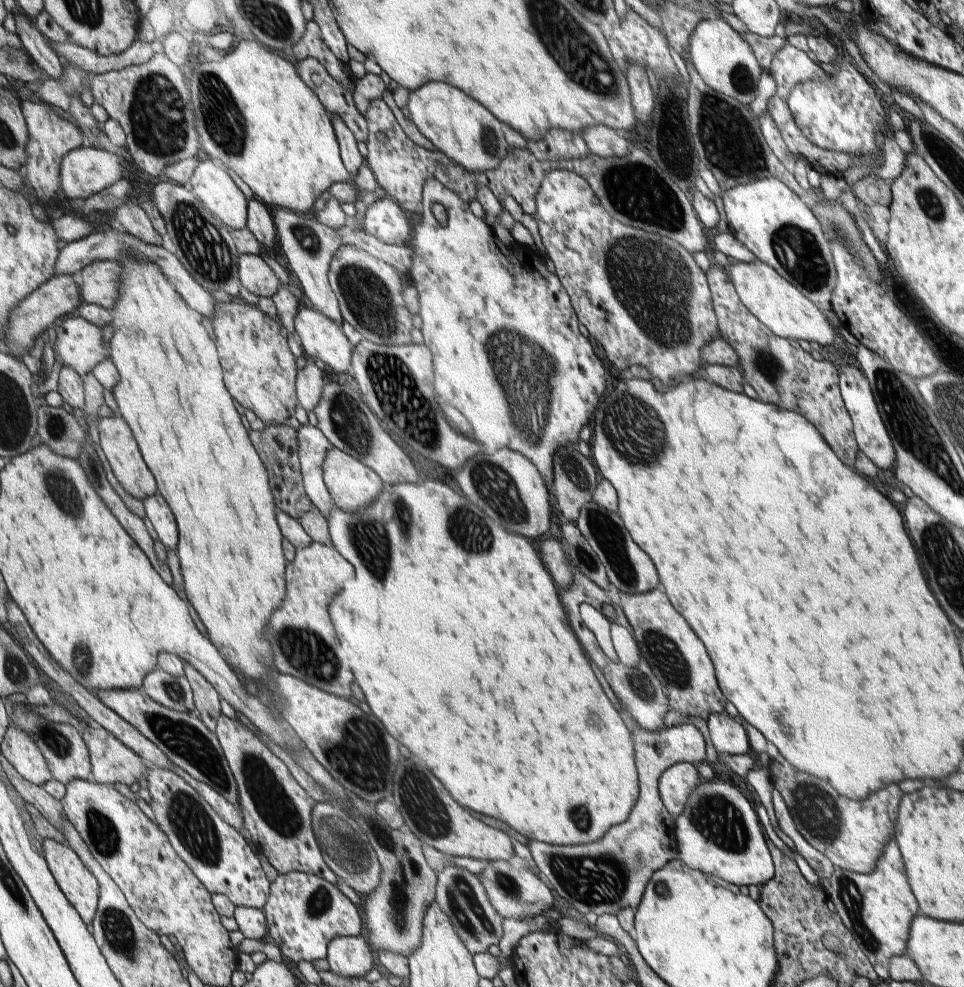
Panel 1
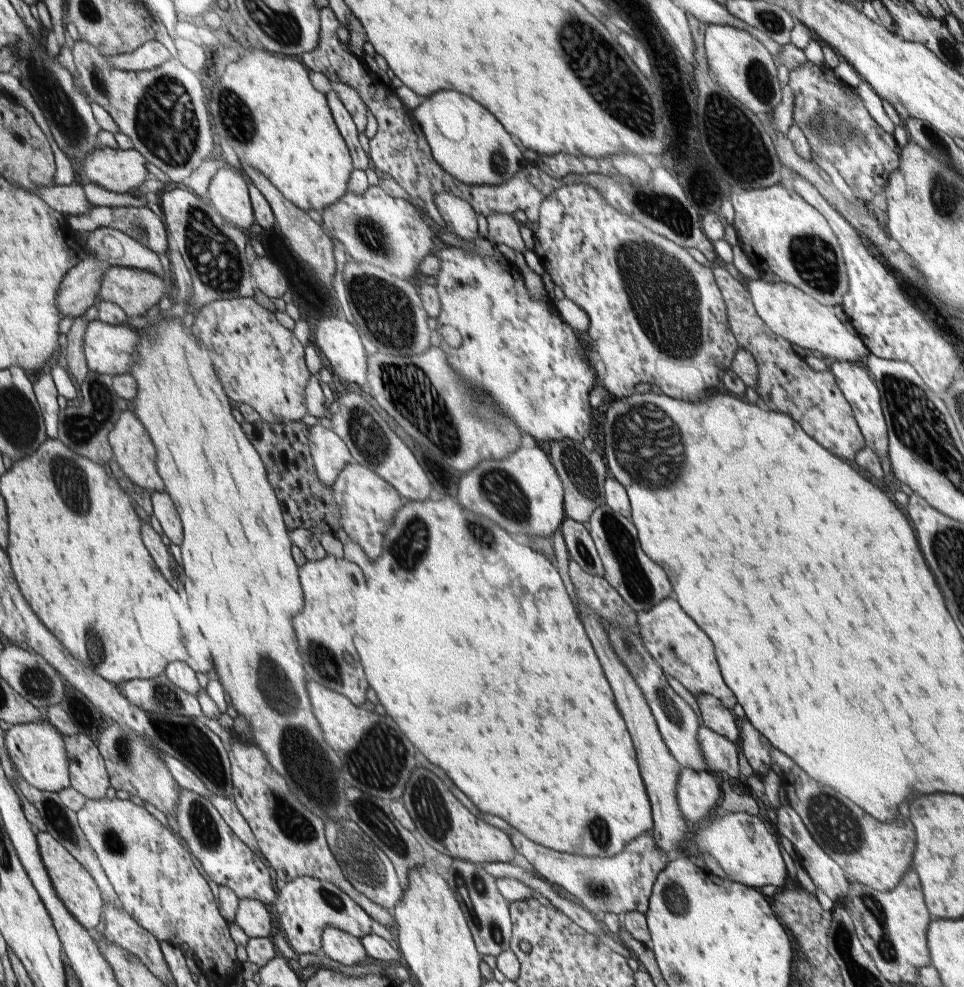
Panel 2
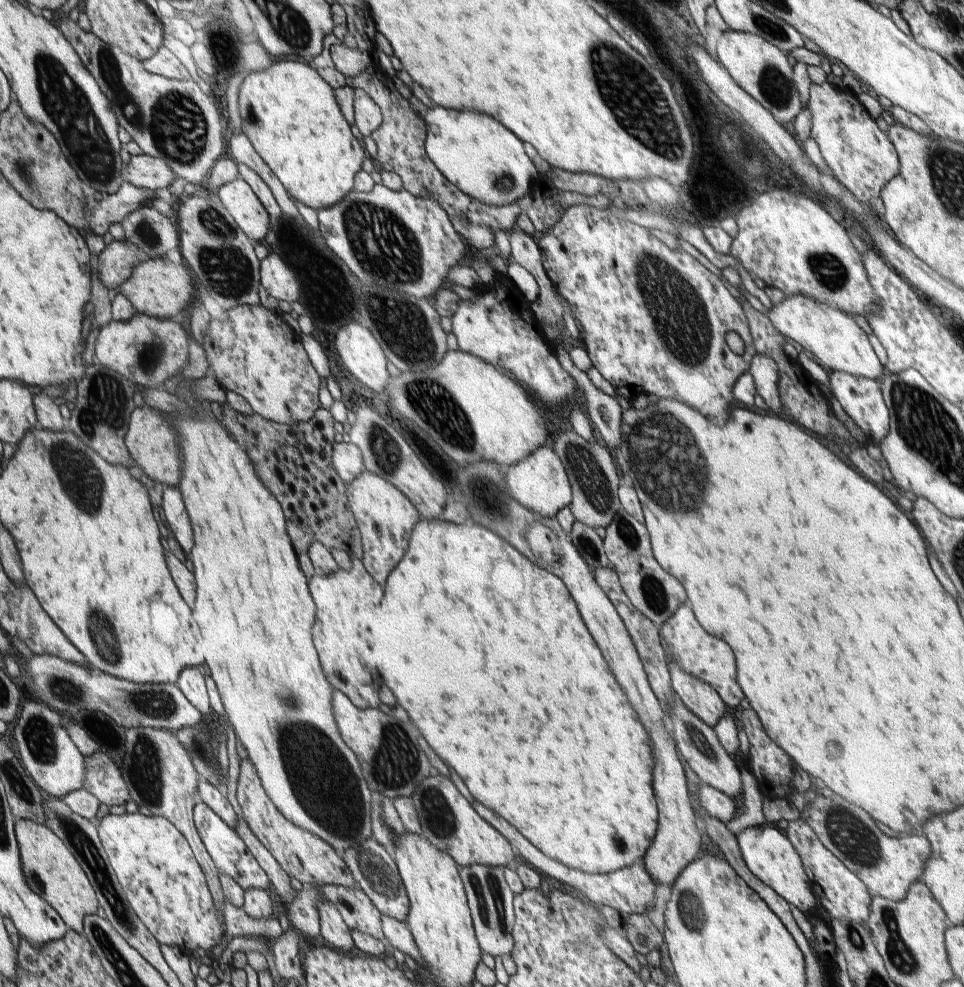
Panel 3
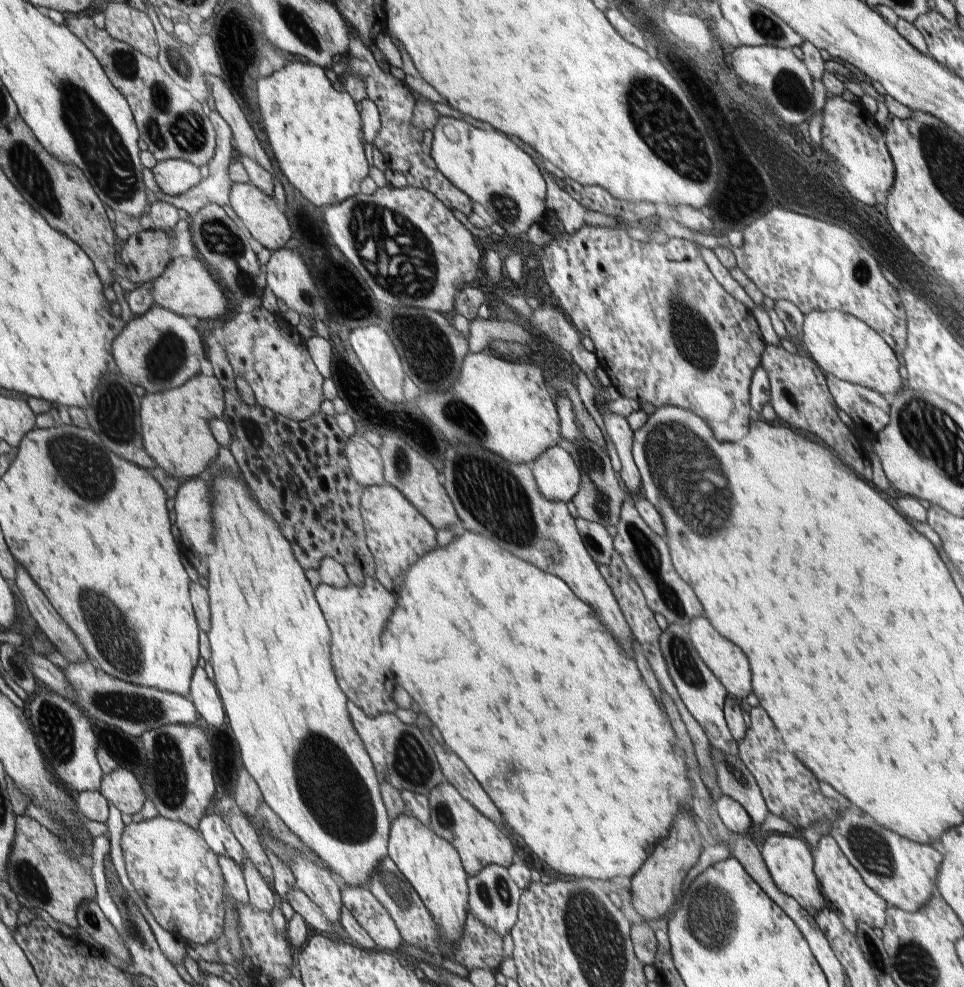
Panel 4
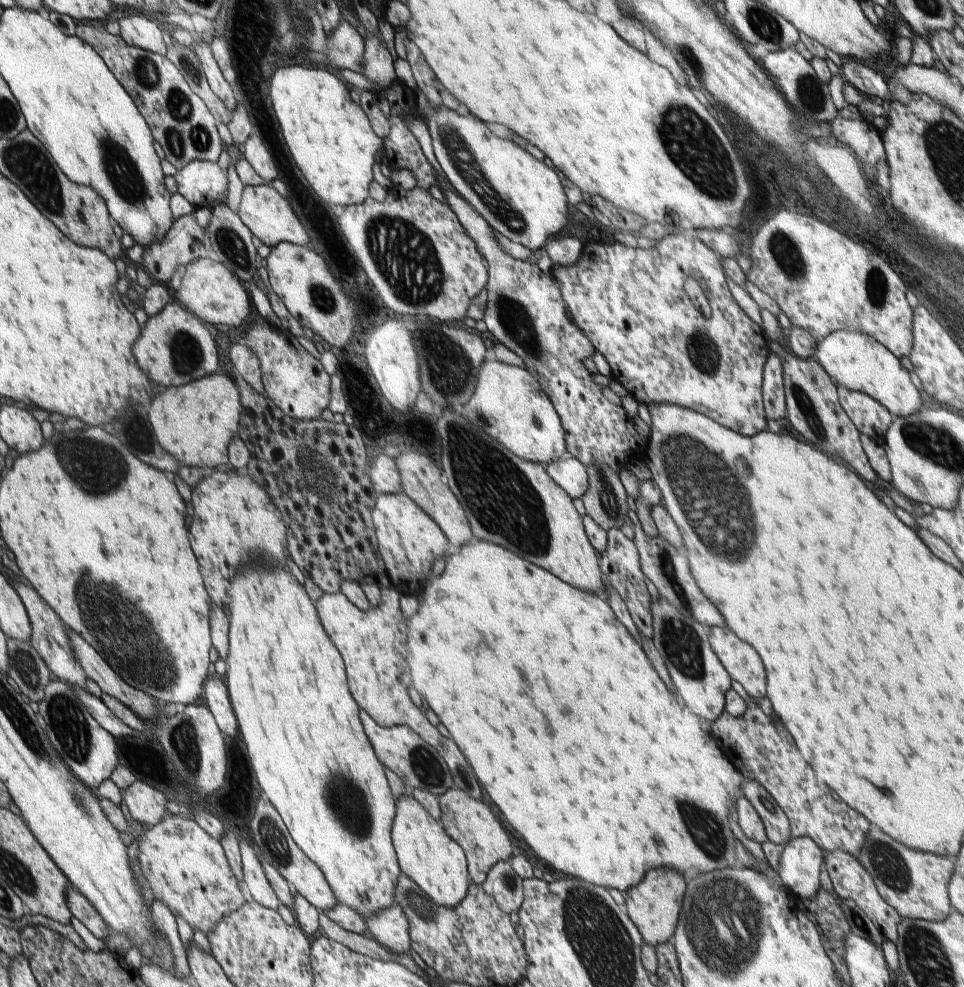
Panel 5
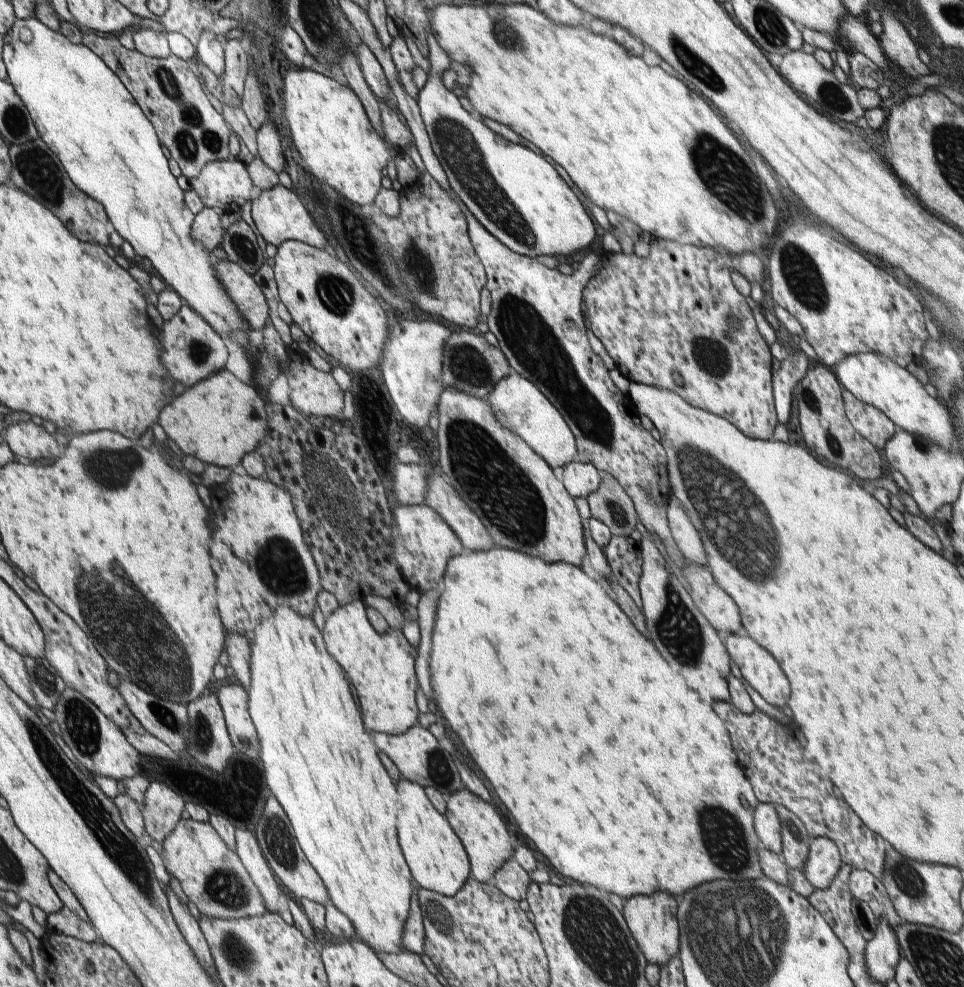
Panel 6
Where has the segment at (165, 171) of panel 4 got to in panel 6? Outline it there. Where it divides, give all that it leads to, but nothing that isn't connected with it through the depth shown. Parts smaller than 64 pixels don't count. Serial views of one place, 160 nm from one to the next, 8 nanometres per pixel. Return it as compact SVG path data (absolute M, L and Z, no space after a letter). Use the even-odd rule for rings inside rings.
M238 160L215 161L206 164L202 168L199 176L188 179L190 187L198 194L198 198L202 200L205 207L212 208L221 213L240 211L240 208L251 202L256 197L257 190L254 189L250 174L245 164Z

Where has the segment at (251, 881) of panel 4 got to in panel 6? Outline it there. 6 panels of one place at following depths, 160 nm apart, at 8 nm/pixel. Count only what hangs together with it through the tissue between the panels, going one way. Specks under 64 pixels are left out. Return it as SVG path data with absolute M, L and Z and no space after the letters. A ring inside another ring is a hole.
M235 830L236 854L240 857L243 865L251 874L256 888L267 902L268 911L276 913L278 910L278 899L280 898L280 888L273 871L270 869L266 858L262 855L260 846L254 834L248 830Z

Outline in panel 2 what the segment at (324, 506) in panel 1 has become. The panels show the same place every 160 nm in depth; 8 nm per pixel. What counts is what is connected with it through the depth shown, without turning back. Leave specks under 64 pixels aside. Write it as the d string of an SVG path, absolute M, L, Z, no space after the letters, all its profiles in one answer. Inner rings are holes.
M326 423L310 427L308 438L321 483L330 487L338 478L339 472L353 461L353 456L342 438Z

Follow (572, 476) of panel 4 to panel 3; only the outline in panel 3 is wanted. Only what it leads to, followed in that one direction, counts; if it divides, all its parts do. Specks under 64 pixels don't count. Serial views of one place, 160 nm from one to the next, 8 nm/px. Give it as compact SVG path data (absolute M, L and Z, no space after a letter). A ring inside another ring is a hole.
M544 445L520 463L500 466L500 468L507 474L507 485L511 495L525 507L542 516L556 516L557 512L564 506L569 506L573 499L570 476L555 448Z

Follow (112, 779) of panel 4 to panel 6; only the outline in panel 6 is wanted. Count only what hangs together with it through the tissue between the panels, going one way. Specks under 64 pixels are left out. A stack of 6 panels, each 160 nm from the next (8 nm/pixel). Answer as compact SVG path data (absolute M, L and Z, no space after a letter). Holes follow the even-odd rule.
M150 782L148 790L144 792L144 806L141 806L144 830L151 839L164 842L179 824L185 806L180 794L170 786L162 782Z

